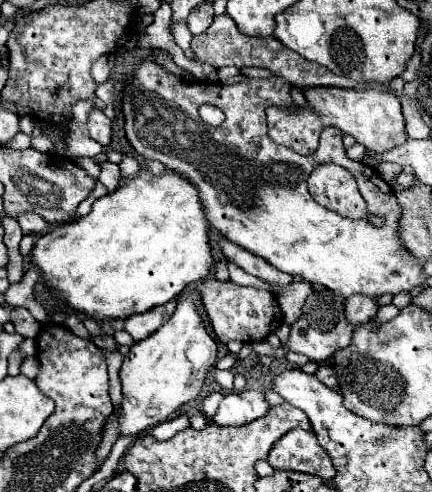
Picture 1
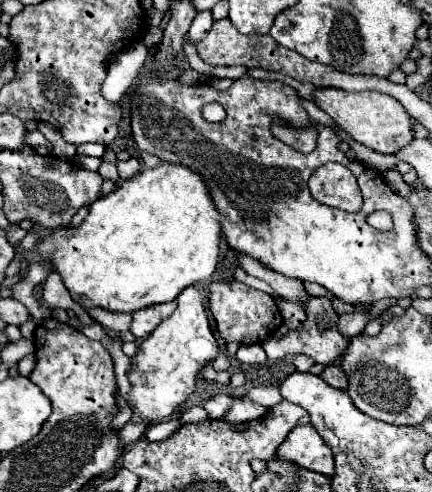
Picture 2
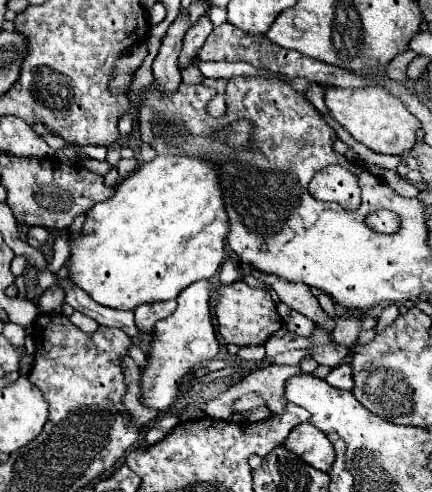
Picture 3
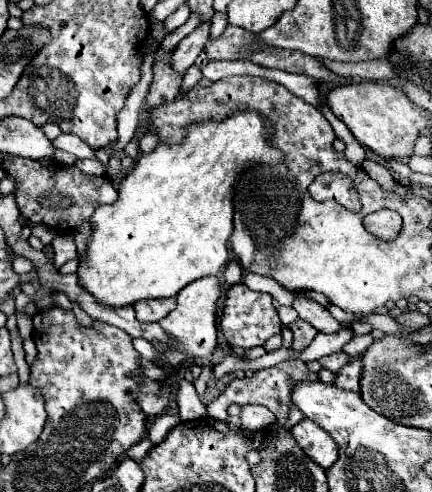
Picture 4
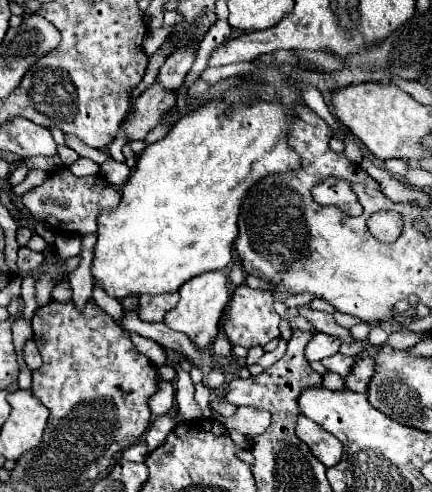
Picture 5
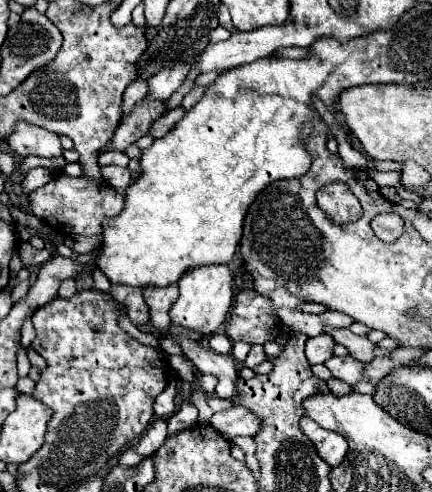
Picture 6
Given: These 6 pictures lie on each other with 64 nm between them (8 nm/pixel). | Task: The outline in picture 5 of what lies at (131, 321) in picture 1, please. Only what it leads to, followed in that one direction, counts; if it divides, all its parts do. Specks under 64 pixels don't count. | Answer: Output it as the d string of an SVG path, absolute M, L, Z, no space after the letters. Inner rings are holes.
M168 292L168 294L156 294L148 296L142 294L140 298L140 320L144 322L162 322L164 314L176 306L178 302L178 292Z

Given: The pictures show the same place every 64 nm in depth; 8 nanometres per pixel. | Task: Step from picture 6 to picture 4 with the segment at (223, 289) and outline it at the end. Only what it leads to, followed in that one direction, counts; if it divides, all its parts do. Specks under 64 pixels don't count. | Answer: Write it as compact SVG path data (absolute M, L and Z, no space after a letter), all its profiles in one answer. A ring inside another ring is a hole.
M204 276L198 278L194 282L190 282L188 286L184 286L178 292L178 306L176 310L172 310L164 320L160 320L160 326L178 340L176 348L170 348L166 352L166 356L162 356L162 360L166 362L166 370L172 374L172 368L176 364L180 364L186 358L206 358L216 350L216 306L218 300L222 298L224 290L220 288L222 280L218 276Z

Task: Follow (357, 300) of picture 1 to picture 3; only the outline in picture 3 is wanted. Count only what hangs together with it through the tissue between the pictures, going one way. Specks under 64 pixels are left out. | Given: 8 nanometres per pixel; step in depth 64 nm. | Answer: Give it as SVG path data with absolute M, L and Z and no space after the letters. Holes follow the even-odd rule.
M336 318L336 328L330 336L330 342L334 346L340 346L340 344L346 344L346 346L352 346L354 340L358 338L360 334L360 322L354 320L354 318Z

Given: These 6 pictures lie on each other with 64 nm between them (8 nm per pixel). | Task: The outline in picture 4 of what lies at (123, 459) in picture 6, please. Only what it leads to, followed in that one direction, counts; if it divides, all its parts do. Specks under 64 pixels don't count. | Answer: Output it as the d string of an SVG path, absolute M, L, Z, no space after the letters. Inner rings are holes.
M144 438L144 440L140 440L136 446L132 446L132 448L126 452L126 456L132 458L132 460L142 460L142 458L150 452L150 448L152 448L152 442Z

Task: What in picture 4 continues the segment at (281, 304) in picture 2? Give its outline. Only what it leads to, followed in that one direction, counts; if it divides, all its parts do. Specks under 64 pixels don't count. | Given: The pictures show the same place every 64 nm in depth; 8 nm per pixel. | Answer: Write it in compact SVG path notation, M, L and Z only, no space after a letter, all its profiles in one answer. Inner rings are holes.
M300 318L290 324L290 330L294 332L294 344L292 344L294 352L302 352L316 336L316 328L312 328L308 322L304 322Z

